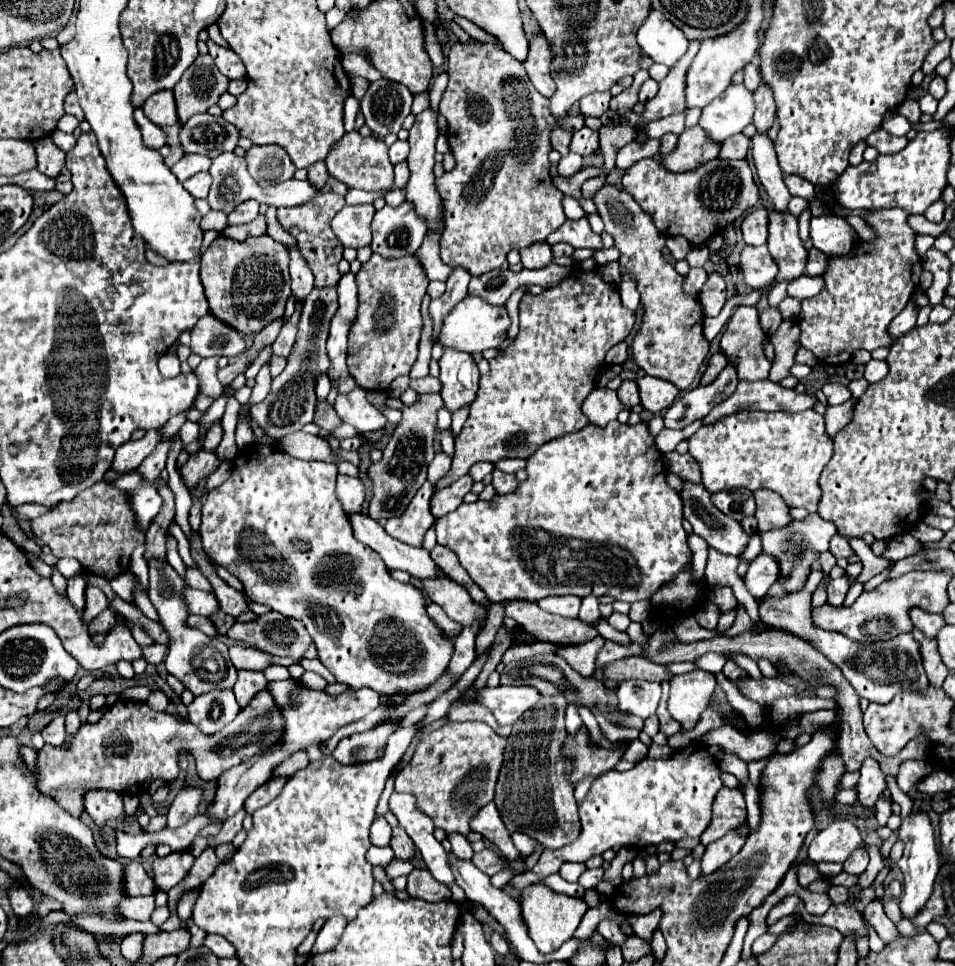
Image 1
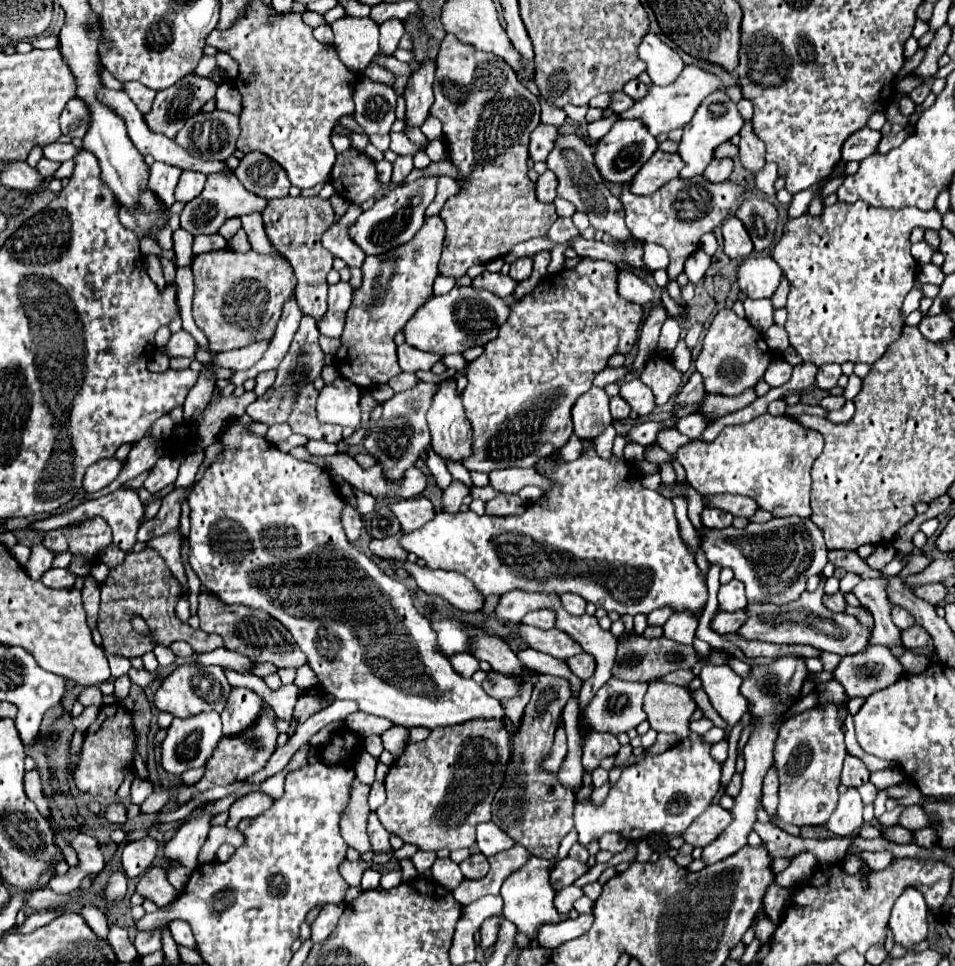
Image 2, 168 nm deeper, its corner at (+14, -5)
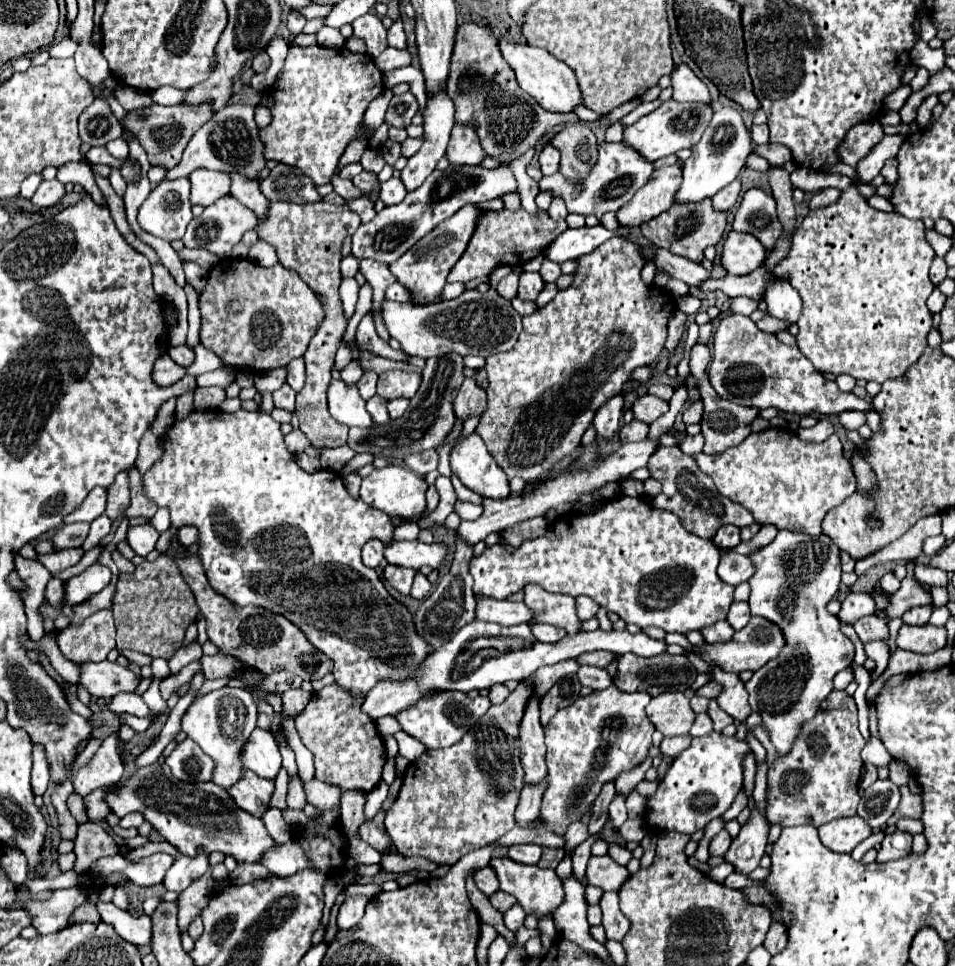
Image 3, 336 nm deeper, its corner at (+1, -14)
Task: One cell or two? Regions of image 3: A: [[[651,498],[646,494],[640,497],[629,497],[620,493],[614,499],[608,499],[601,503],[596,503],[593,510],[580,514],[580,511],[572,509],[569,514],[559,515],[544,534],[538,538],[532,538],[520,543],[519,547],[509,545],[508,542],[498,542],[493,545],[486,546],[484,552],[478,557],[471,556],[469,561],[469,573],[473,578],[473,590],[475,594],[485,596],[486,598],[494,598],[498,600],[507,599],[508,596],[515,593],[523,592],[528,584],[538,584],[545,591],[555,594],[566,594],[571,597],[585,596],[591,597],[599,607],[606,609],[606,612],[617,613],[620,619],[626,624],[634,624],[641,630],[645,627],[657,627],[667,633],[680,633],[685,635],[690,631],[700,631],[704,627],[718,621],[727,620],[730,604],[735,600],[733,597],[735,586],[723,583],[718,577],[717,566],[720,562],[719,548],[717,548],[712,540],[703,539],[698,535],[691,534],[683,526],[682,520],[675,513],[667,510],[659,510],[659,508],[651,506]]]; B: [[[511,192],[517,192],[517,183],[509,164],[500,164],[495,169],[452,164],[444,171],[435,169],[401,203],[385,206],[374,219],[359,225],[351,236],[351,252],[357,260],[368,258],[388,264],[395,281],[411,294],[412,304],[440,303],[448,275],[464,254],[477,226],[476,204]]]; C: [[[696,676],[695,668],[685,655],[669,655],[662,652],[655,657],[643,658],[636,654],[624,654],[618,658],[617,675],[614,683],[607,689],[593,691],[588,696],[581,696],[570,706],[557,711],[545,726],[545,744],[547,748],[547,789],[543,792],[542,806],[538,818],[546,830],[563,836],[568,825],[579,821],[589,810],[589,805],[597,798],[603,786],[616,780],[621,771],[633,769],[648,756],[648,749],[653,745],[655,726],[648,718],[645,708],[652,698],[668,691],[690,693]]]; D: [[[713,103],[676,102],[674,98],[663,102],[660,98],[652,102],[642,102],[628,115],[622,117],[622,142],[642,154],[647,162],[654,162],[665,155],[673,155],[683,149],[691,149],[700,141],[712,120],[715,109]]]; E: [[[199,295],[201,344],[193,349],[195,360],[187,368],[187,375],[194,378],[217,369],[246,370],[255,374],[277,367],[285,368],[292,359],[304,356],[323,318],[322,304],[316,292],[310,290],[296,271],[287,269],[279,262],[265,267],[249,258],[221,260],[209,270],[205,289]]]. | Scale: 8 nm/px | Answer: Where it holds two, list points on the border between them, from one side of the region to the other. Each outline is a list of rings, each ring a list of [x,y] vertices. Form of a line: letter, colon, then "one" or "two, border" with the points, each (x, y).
A: one
B: two, border (474, 206), (472, 204), (463, 205), (449, 217), (442, 220), (400, 257), (388, 264)
C: two, border (613, 683), (619, 690), (646, 691), (652, 697)
D: two, border (662, 101), (654, 110), (647, 112), (623, 128)
E: two, border (201, 344), (212, 350), (234, 368)

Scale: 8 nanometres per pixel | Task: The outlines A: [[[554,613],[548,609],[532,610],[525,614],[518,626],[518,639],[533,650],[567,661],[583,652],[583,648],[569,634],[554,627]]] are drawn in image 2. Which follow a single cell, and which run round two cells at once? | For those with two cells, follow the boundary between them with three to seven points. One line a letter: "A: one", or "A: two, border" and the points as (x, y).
A: two, border (520, 624), (525, 623), (540, 629), (553, 627)

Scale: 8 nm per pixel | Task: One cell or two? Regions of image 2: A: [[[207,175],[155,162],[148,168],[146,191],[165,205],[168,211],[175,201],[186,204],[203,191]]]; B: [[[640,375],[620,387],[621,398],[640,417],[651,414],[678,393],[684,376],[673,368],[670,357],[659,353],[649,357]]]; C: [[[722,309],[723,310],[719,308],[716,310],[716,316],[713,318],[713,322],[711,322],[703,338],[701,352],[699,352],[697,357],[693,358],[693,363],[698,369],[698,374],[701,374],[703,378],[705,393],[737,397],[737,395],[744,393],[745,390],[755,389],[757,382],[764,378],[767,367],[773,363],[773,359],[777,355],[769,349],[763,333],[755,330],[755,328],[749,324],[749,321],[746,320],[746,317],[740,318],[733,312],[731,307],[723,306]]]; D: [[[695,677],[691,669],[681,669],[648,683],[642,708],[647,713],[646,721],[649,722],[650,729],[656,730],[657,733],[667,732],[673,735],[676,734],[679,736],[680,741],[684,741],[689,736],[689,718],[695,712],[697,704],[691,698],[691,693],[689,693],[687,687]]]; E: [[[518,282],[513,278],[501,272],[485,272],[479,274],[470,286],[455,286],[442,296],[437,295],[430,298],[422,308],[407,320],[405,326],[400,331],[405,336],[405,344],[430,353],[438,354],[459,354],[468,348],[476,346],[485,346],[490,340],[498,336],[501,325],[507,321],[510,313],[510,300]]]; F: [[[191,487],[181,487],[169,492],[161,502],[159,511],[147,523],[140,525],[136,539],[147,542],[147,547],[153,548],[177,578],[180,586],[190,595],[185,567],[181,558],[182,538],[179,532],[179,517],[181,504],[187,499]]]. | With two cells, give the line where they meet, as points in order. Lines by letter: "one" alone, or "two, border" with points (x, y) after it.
A: two, border (183, 170), (173, 190), (173, 196), (176, 200)
B: two, border (638, 379), (650, 389), (657, 407)
C: one
D: two, border (659, 679), (673, 683), (686, 688)
E: two, border (471, 285), (491, 290), (499, 296), (508, 299)
F: two, border (178, 531), (169, 531), (163, 535), (150, 537), (146, 541)

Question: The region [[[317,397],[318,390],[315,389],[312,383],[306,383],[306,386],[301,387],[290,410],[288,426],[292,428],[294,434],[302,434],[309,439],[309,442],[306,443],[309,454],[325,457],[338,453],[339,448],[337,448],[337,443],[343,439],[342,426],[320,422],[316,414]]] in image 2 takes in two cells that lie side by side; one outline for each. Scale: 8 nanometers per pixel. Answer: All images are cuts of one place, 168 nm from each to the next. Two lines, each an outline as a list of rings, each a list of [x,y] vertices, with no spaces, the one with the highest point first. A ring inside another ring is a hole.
[[[312,383],[301,387],[290,410],[288,426],[294,434],[302,434],[309,440],[337,444],[343,439],[342,426],[320,422],[316,414],[317,397],[318,390]]]
[[[316,440],[308,441],[309,442],[306,443],[306,448],[309,451],[309,454],[312,454],[312,456],[325,457],[338,453],[339,448],[337,448],[338,445],[335,443]]]

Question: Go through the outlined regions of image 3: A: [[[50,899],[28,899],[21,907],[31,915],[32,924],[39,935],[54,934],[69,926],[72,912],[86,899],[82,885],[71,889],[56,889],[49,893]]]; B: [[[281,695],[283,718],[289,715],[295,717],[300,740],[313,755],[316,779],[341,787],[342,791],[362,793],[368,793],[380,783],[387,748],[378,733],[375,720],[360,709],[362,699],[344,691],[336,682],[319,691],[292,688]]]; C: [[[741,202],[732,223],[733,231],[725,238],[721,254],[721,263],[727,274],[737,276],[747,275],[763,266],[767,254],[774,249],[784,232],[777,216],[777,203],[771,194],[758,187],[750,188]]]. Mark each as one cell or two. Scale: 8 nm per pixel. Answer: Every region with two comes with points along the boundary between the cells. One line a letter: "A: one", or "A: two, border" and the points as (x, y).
A: one
B: two, border (311, 692), (309, 700), (296, 718)
C: two, border (733, 231), (749, 232), (768, 252)

